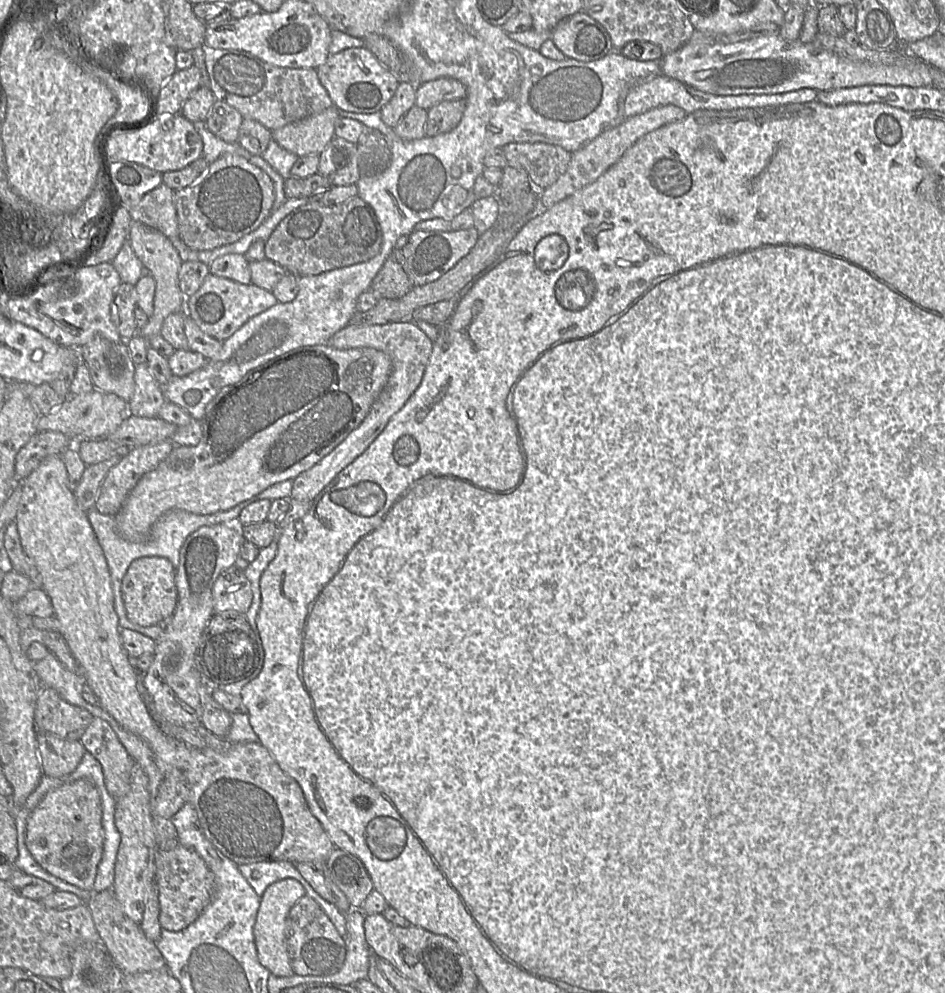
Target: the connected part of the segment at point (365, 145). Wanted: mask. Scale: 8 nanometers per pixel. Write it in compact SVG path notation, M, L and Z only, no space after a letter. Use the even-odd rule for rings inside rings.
M365 129L356 142L356 147L360 176L378 175L392 163L392 153L385 136L377 129Z

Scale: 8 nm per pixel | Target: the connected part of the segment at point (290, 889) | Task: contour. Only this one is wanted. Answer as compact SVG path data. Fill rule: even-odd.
M285 878L271 884L260 897L260 905L253 928L258 960L263 967L277 977L294 975L286 945L286 919L290 909L305 894L304 887L296 879Z

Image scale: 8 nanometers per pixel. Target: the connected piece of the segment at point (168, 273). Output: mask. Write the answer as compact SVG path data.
M132 220L128 241L135 255L149 270L156 281L153 314L151 317L148 317L147 324L139 331L139 333L148 340L160 333L163 322L167 316L172 313L182 312L185 309L186 297L179 287L178 278L183 261L167 236L141 222Z

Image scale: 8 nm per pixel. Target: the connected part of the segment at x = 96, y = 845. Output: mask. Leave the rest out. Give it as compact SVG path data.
M79 779L49 791L26 822L25 845L49 874L83 890L93 890L103 854L102 802L96 786Z

